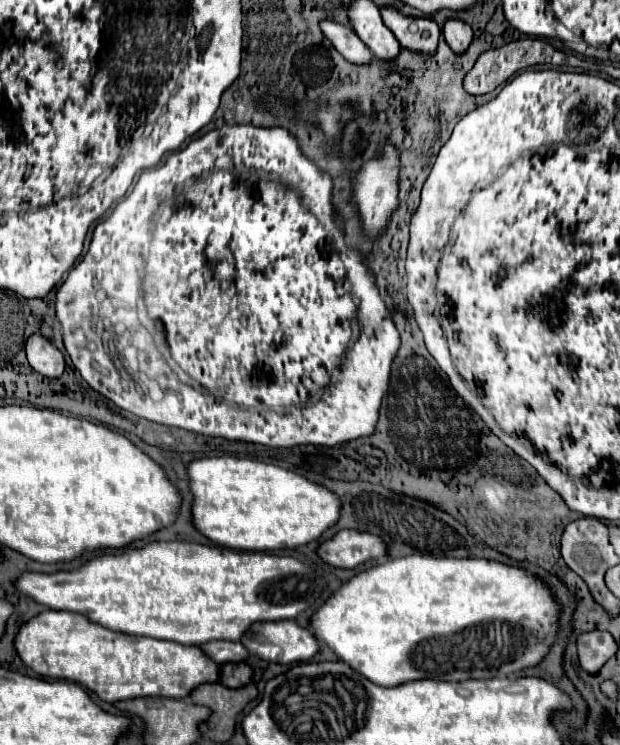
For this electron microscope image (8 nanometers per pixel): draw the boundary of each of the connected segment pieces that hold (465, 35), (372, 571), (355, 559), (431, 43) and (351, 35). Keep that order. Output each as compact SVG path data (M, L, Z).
M448 19L442 27L442 35L446 39L446 43L456 51L462 53L468 49L470 41L472 41L472 29L470 25L466 25L460 19Z
M409 555L400 558L390 558L382 565L374 565L362 573L356 573L346 583L342 583L310 617L310 631L318 639L318 643L332 649L336 657L340 657L346 665L350 665L356 673L362 673L368 681L374 681L382 687L394 687L404 681L414 679L440 679L440 681L464 681L464 679L490 679L496 675L508 675L520 671L524 667L534 665L534 661L542 661L548 647L554 643L556 633L556 613L558 607L550 595L550 589L534 579L524 569L508 567L488 559L454 559L454 557L428 557L428 555Z
M342 529L334 537L320 543L316 553L324 563L332 567L352 569L368 559L386 555L386 545L376 535Z
M392 5L380 7L386 27L394 33L402 47L422 53L434 53L440 37L440 27L430 17L410 17Z
M324 19L324 21L320 21L320 29L350 63L360 65L360 63L368 63L372 59L370 49L358 39L358 35L350 27Z

